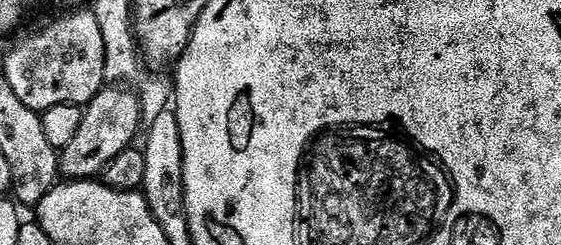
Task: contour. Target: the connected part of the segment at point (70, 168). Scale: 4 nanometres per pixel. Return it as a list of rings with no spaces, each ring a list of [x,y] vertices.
[[[106,85],[90,103],[85,105],[80,121],[80,129],[76,129],[76,137],[68,141],[66,147],[60,151],[60,171],[67,180],[70,181],[90,181],[95,177],[101,176],[102,171],[126,147],[135,142],[134,138],[138,135],[138,127],[141,126],[142,110],[138,105],[138,96],[133,90],[127,89],[122,85]]]

